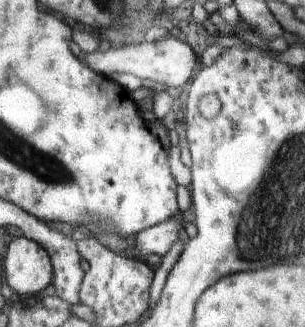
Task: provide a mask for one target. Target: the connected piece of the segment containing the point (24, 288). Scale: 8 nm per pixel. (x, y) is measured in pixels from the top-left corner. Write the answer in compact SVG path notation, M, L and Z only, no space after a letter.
M18 237L9 245L5 273L9 286L19 295L40 294L55 281L50 252L26 237Z

